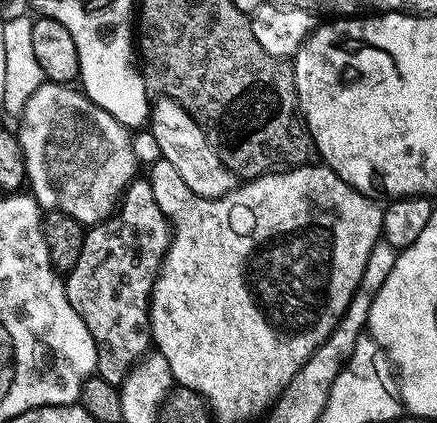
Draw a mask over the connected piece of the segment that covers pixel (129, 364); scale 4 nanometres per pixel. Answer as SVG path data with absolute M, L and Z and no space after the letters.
M138 177L129 184L114 214L102 223L92 224L86 230L83 253L79 253L75 269L67 273L65 292L75 313L79 313L87 329L91 329L91 337L97 350L96 374L103 381L120 385L129 376L134 363L150 350L149 300L153 293L153 283L161 272L161 261L169 248L170 238L169 221L159 209L151 193L149 180L145 177Z

